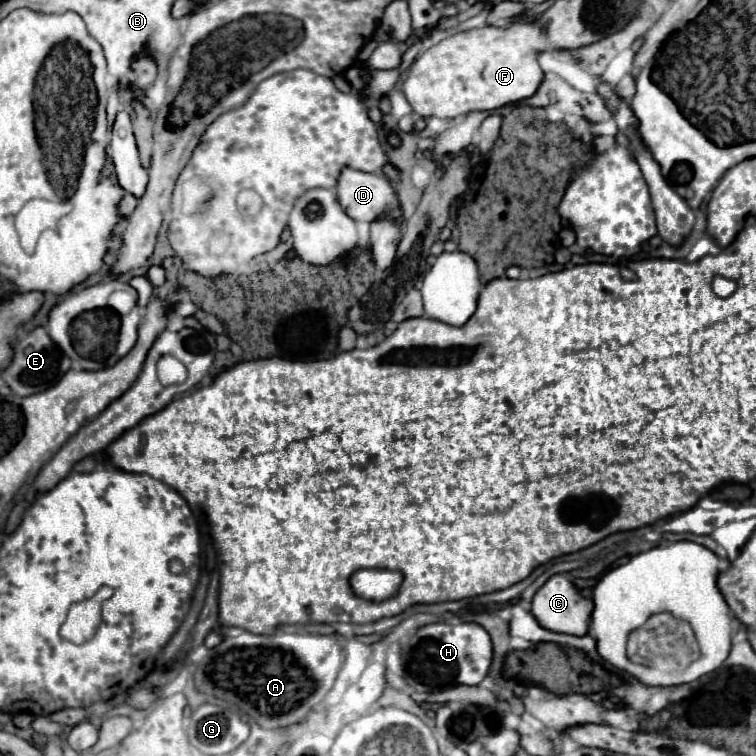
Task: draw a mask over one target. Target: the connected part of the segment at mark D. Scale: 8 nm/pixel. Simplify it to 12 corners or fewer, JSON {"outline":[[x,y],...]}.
{"outline":[[344,168],[340,206],[354,220],[402,224],[388,178]]}

